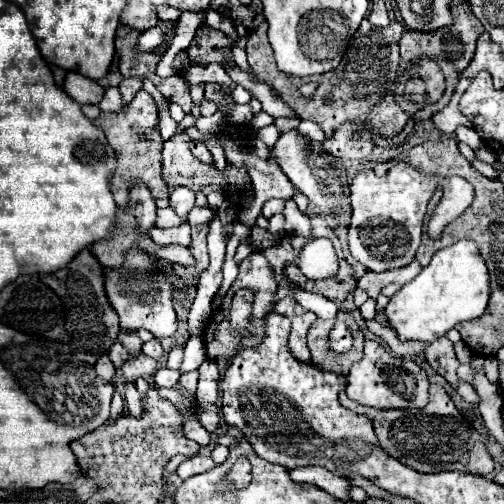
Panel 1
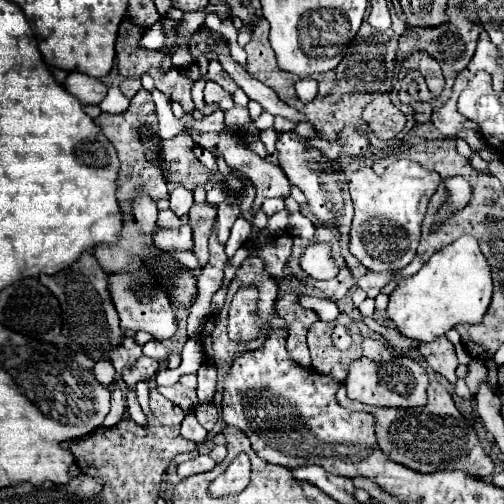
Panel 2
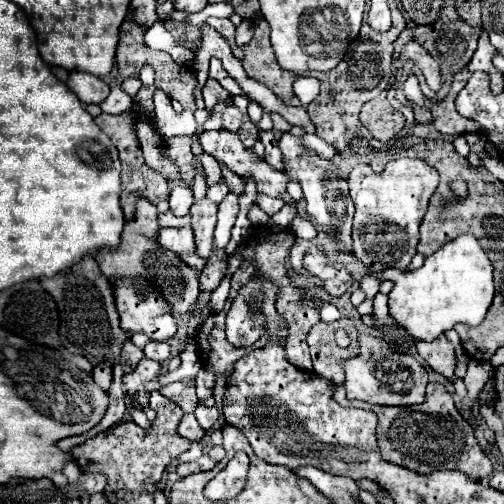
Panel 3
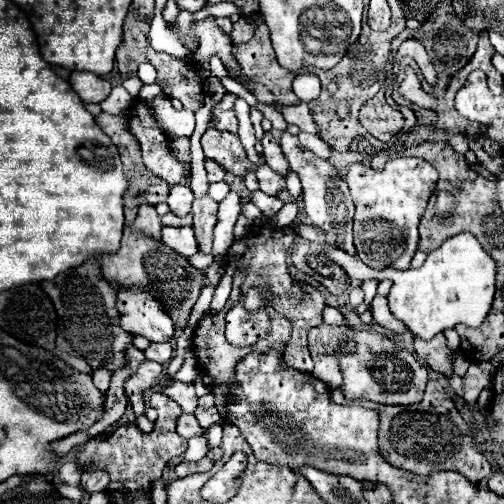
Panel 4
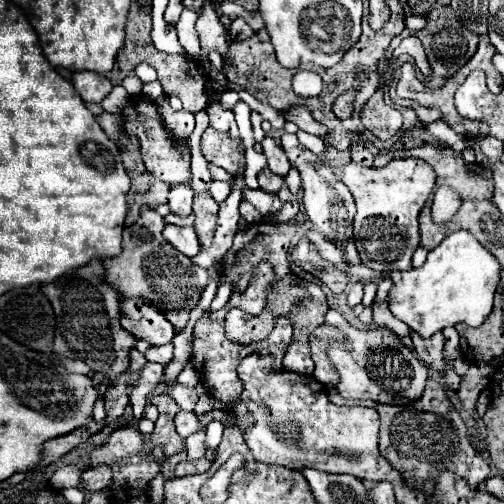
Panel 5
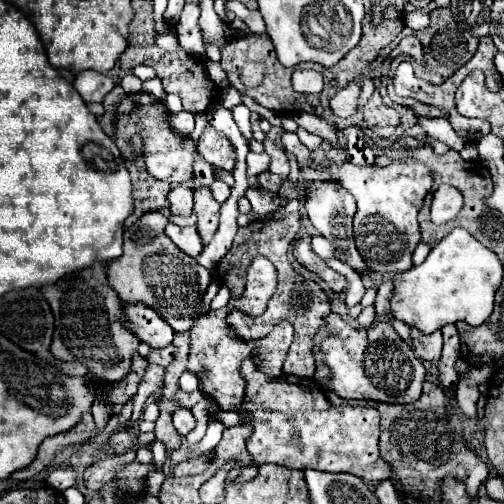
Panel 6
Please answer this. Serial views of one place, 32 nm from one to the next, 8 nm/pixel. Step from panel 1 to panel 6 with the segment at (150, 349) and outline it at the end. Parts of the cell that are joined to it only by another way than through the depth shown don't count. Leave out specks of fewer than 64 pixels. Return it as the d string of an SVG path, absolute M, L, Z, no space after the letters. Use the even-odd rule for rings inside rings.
M170 344L168 348L160 348L160 350L152 350L150 356L148 356L148 362L150 364L158 364L158 366L164 366L168 368L174 360L174 352L176 352L176 346Z

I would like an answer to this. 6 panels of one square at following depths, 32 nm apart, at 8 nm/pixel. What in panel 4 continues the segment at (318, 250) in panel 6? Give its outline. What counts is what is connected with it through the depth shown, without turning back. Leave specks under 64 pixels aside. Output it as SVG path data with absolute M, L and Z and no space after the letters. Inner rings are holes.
M470 232L450 236L440 248L428 254L426 262L418 270L374 270L358 258L349 256L344 250L331 246L323 255L343 267L352 287L361 285L367 279L392 280L394 284L388 294L390 312L398 320L402 320L414 336L420 336L424 340L430 340L438 332L454 328L456 324L480 326L492 308L496 290L496 262Z

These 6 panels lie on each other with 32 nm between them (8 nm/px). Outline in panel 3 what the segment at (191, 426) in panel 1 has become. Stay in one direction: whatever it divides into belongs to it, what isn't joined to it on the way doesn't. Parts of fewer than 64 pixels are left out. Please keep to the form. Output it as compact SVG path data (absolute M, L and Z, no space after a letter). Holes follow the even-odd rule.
M184 414L180 424L178 424L178 434L182 438L188 438L188 440L200 440L206 432L200 428L200 424L196 422L194 414Z

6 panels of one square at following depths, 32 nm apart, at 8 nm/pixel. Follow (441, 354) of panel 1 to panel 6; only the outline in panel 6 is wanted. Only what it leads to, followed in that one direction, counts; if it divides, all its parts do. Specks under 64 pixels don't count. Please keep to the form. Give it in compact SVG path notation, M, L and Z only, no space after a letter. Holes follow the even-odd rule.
M412 328L410 334L412 334L412 344L414 344L414 350L416 350L418 358L438 364L438 358L440 358L440 352L442 352L442 334L440 334L440 330L436 330L432 334L422 334L420 330Z

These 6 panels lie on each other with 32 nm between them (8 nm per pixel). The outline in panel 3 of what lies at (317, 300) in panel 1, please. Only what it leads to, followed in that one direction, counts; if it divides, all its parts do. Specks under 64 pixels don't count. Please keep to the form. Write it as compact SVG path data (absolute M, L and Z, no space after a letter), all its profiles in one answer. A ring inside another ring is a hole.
M322 302L320 306L320 314L322 314L322 320L324 320L324 322L338 321L341 317L336 306L328 302Z

